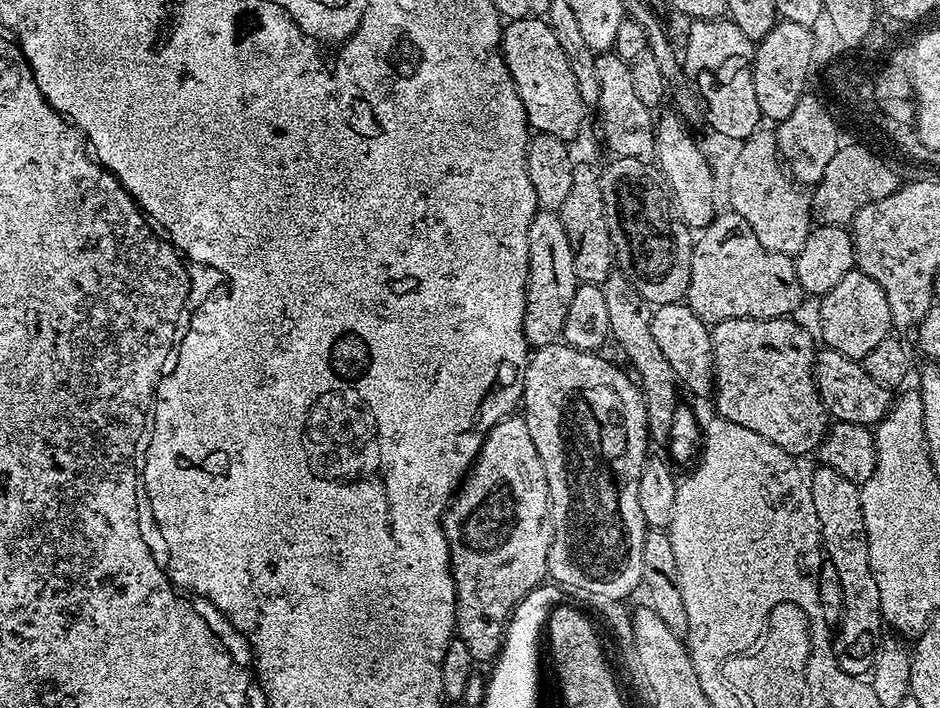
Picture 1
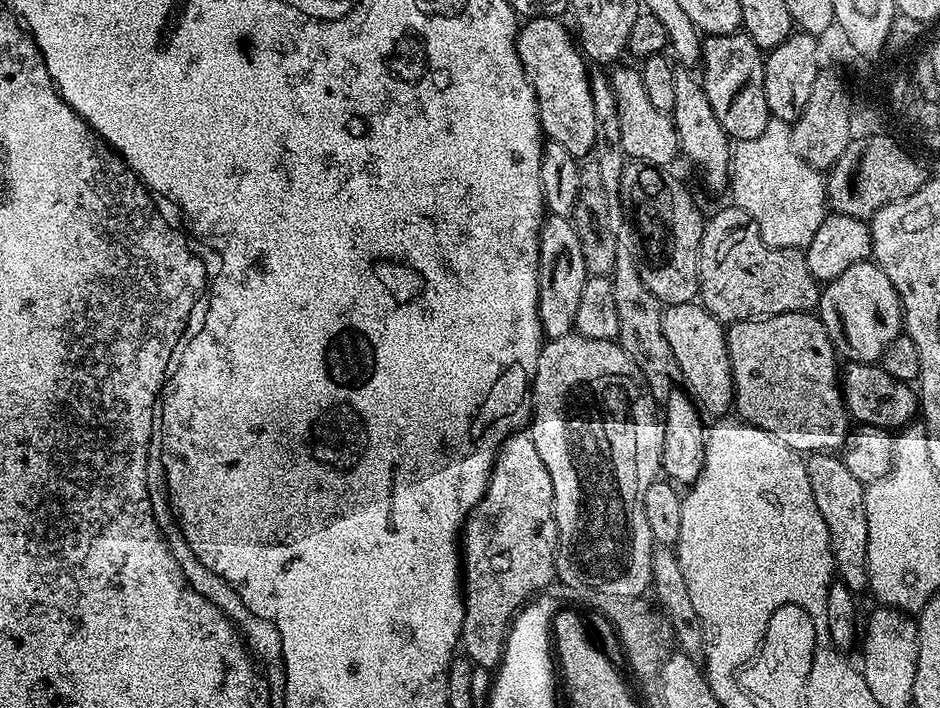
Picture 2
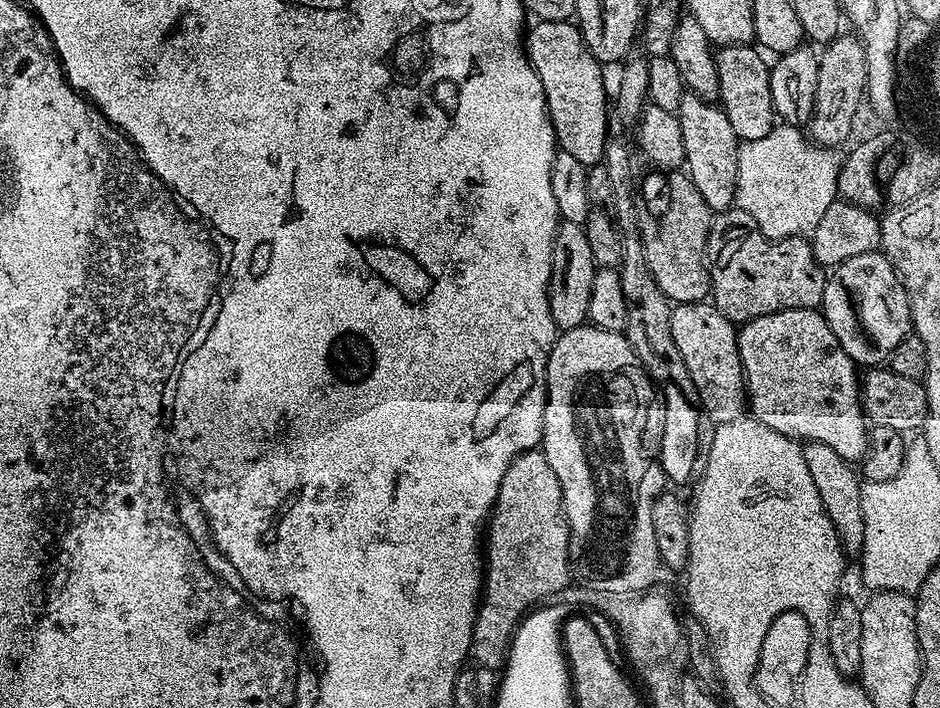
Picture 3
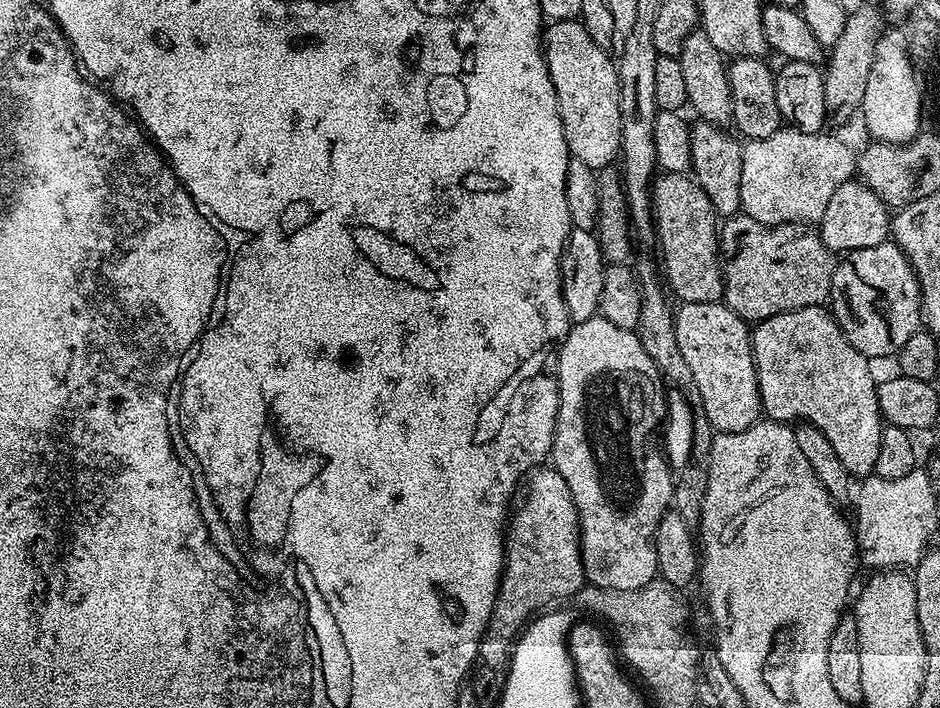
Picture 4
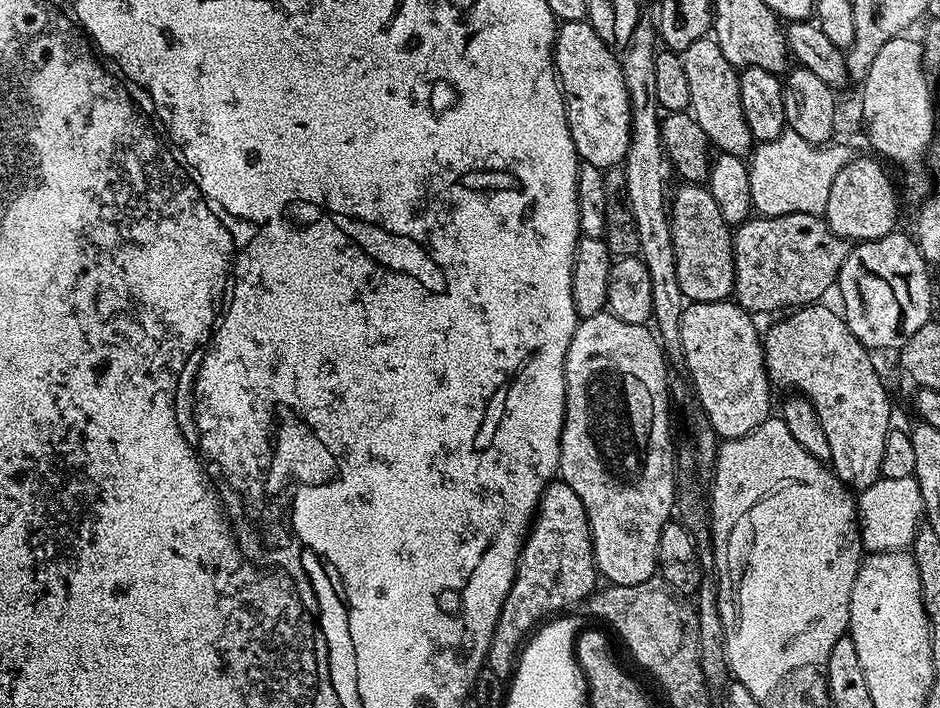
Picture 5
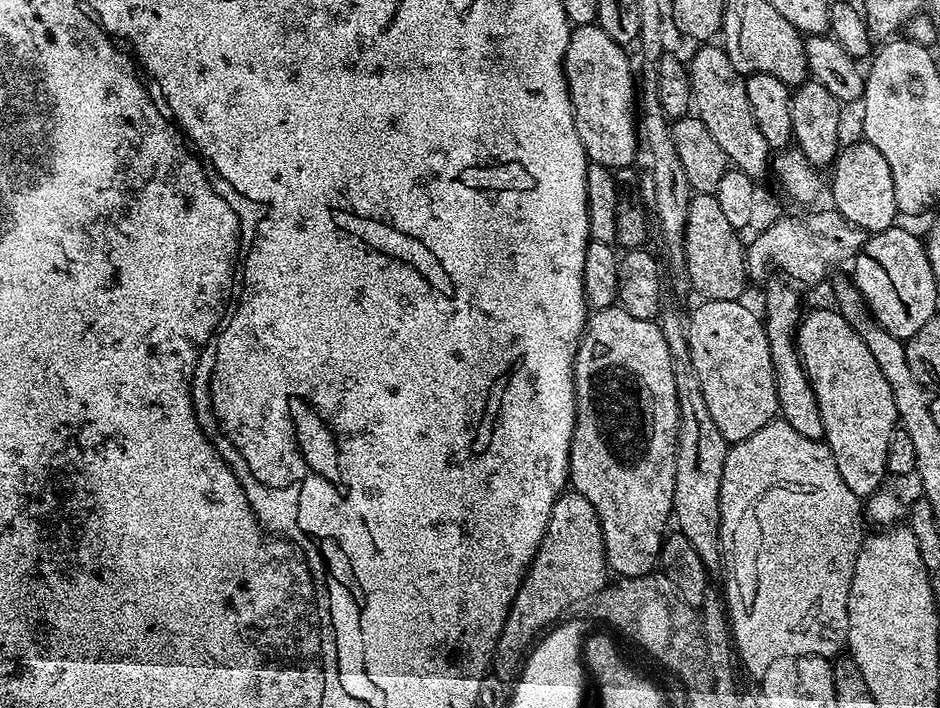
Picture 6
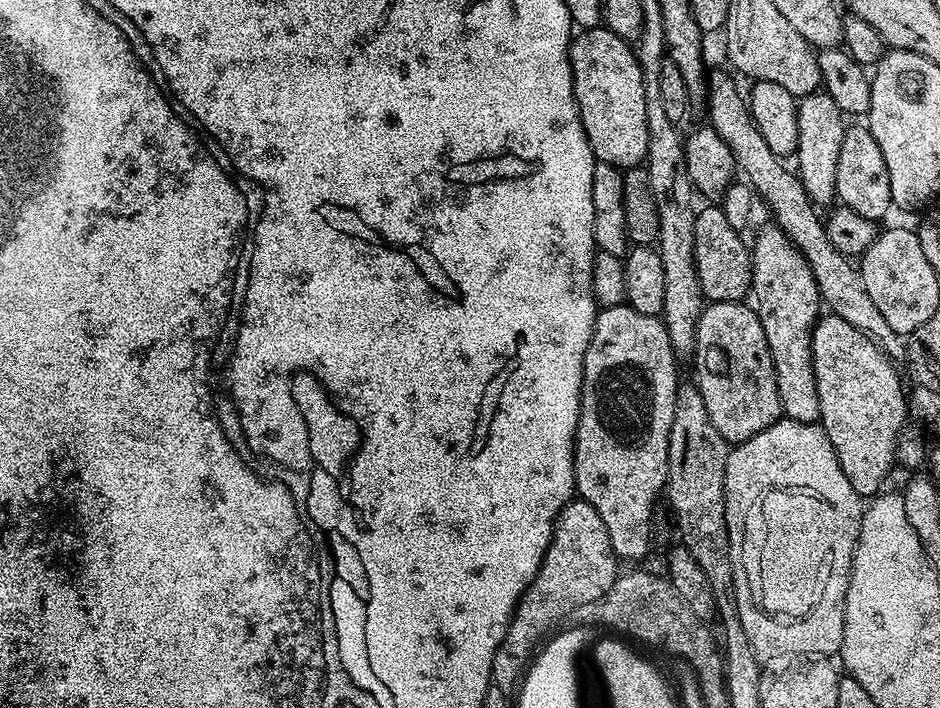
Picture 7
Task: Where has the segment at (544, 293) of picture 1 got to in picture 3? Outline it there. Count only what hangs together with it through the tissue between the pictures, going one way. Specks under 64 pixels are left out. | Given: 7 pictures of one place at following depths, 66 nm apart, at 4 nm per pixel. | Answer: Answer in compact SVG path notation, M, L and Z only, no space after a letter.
M561 223L552 242L552 273L548 283L550 314L560 332L579 328L587 321L590 308L590 286L594 286L597 267L594 254L590 254L590 242L584 233L583 224Z

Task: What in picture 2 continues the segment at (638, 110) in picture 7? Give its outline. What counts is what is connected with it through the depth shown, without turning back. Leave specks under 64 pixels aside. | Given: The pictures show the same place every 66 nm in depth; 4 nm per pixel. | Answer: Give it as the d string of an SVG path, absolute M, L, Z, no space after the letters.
M554 16L525 19L516 34L516 50L528 81L536 91L541 133L551 143L570 150L572 156L584 158L595 146L594 103L585 57L564 22Z

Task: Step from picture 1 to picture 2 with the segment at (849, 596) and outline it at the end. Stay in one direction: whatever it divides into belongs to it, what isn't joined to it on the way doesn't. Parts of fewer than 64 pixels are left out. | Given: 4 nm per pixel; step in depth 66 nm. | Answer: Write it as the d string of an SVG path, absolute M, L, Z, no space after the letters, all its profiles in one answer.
M831 451L813 452L807 457L808 477L810 478L810 490L814 490L814 502L822 518L826 521L826 530L830 534L830 546L832 547L832 562L834 572L845 586L854 594L860 594L868 588L868 531L866 530L866 502L864 490L866 485L858 482L850 470L846 470L843 459Z

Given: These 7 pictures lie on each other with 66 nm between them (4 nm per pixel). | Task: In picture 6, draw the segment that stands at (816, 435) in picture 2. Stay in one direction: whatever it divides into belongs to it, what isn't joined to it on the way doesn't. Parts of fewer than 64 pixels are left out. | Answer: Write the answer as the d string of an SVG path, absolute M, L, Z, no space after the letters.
M835 307L816 308L801 319L796 329L796 348L814 386L824 423L824 440L834 454L834 462L838 462L838 474L842 474L846 486L856 496L872 496L881 491L880 483L888 476L886 449L898 427L890 382L878 370L878 362L866 350L866 342Z

